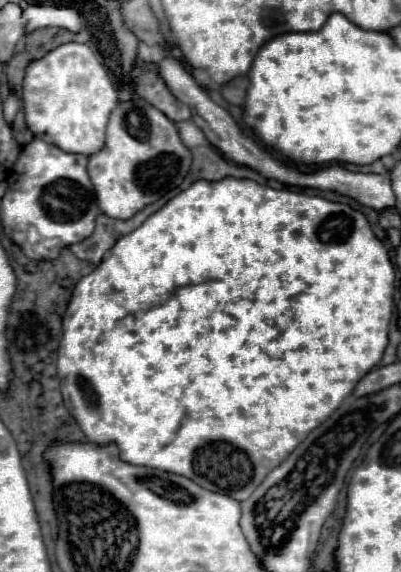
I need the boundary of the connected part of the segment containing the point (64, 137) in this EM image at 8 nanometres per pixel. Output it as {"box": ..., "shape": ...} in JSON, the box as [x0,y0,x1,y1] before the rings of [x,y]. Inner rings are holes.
{"box":[23,44,119,156],"shape":[[[63,44],[43,56],[41,60],[27,66],[27,74],[23,80],[23,106],[25,106],[25,120],[29,130],[35,134],[35,138],[47,140],[49,144],[55,144],[63,152],[71,154],[83,154],[91,156],[99,152],[105,144],[105,126],[109,120],[111,110],[119,104],[117,92],[103,68],[103,64],[95,58],[93,50],[85,44]]]}

